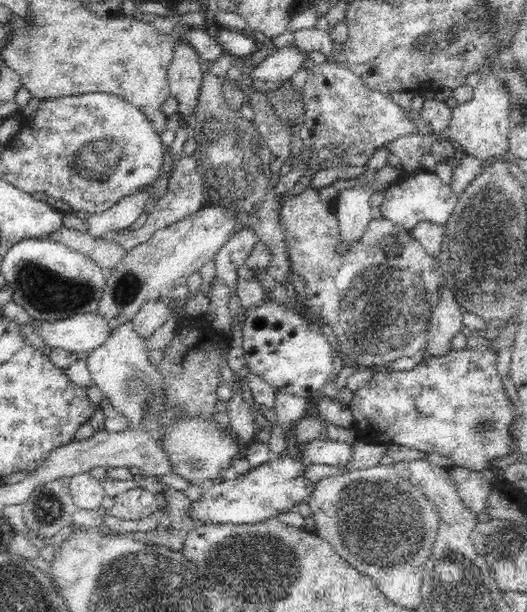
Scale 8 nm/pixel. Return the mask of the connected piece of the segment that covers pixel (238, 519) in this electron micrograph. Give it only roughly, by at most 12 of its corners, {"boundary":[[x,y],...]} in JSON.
{"boundary":[[270,458],[211,484],[197,525],[249,525],[307,502],[307,465]]}

